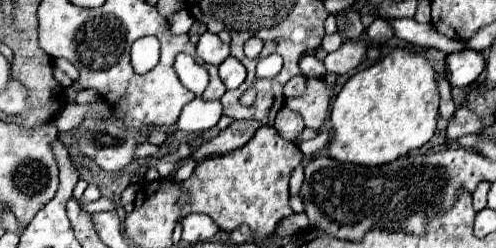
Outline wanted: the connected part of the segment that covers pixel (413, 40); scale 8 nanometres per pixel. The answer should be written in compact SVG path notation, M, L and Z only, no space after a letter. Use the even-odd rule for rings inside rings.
M401 18L401 20L389 20L393 24L395 36L401 40L407 40L409 44L423 46L423 48L437 48L445 54L467 50L467 44L461 40L447 40L445 36L439 36L439 32L433 32L431 24L419 24L413 18Z

